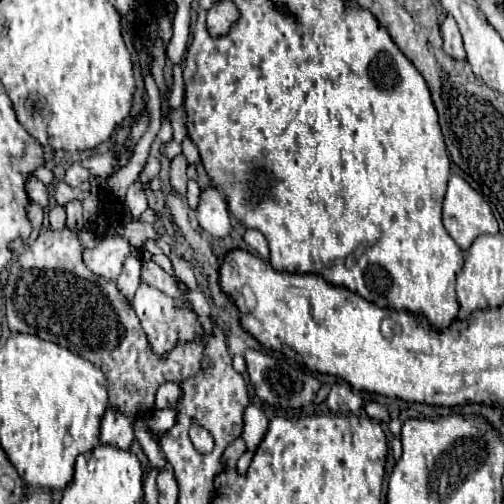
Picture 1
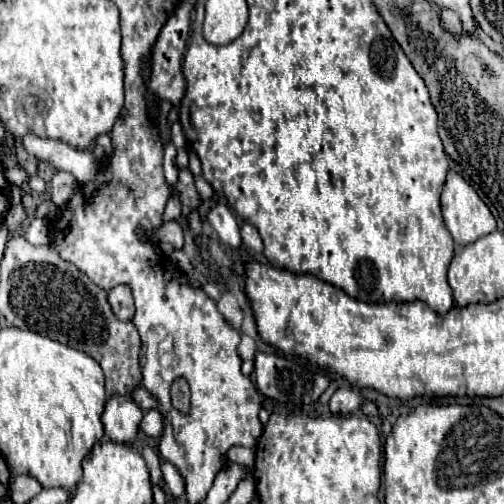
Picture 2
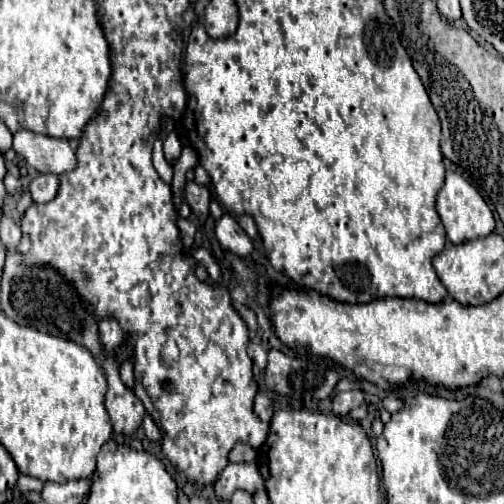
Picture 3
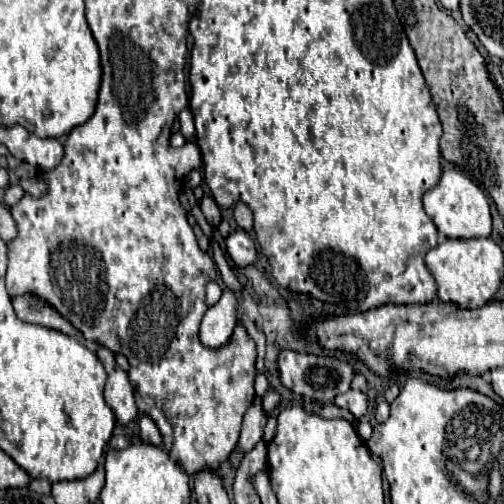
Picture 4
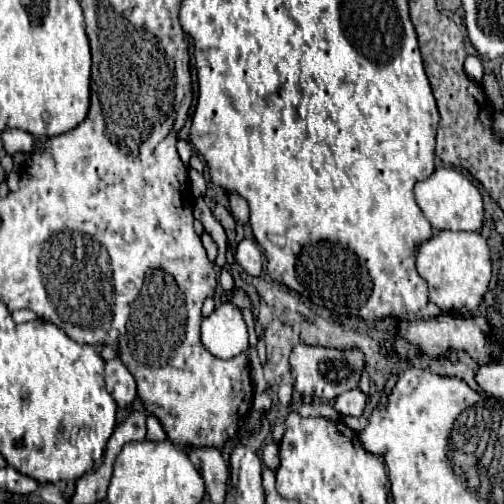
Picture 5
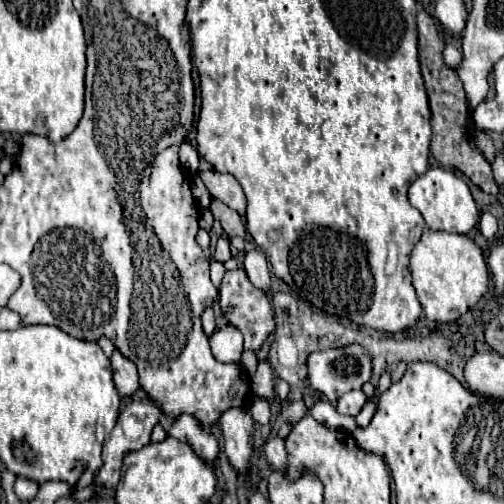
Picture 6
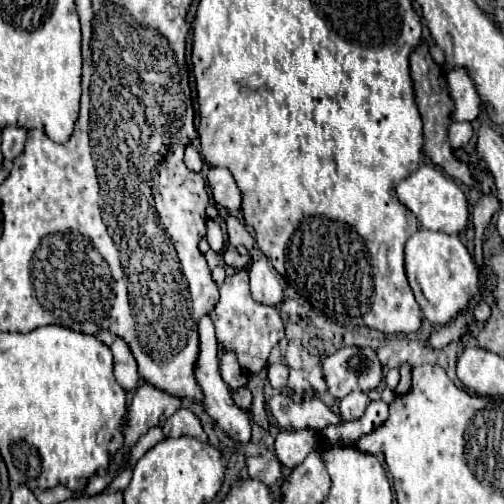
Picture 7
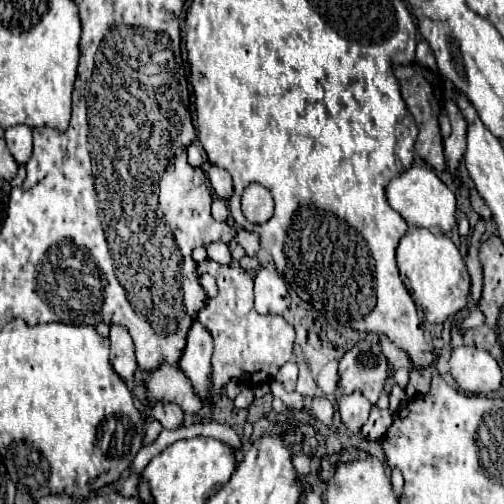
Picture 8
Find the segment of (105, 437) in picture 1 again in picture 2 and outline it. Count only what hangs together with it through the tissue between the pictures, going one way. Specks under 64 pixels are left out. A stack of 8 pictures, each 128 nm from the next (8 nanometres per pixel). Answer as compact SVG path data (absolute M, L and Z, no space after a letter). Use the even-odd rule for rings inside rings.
M114 396L106 402L104 414L102 414L104 434L112 442L130 442L138 434L142 416L144 414L136 402L132 402L126 396Z

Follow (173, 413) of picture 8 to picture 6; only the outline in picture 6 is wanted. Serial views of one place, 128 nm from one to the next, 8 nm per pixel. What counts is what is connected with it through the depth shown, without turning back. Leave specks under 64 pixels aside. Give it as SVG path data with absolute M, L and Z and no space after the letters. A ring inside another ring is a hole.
M182 414L168 426L168 436L176 436L180 442L186 442L194 448L194 452L208 464L214 464L218 456L218 440L214 434L200 426L200 422L194 416Z

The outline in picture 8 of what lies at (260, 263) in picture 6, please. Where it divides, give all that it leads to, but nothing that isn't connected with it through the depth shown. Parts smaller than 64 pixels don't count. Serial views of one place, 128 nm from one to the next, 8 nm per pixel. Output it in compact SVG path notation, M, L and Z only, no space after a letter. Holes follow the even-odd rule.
M264 266L258 268L254 278L254 308L260 314L284 314L290 304L290 294L286 288L286 280L276 268Z

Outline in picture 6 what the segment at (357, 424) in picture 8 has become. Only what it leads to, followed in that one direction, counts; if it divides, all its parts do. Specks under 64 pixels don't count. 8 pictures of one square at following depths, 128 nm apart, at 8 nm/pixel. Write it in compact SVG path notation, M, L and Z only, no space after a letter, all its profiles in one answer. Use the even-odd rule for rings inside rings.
M352 390L352 392L344 394L344 396L340 396L340 400L338 400L338 404L336 404L336 410L338 410L340 414L356 416L356 414L362 410L364 404L366 404L364 392L362 392L362 390Z

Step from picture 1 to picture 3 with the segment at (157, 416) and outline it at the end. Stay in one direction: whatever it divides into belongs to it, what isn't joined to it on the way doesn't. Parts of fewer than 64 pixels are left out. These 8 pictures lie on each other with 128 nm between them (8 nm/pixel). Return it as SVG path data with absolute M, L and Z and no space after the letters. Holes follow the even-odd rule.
M150 414L144 416L144 424L142 424L142 428L144 428L146 438L150 438L150 440L162 440L162 434L160 434L158 426L154 424L154 420L150 418Z

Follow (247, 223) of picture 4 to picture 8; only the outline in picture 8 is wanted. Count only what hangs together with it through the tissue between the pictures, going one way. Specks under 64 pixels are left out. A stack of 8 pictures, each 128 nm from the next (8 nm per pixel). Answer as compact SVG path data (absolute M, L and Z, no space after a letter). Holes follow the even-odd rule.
M212 166L210 172L208 172L208 180L216 192L218 198L224 198L228 200L232 196L232 176L224 170L224 168L218 168L218 166Z

